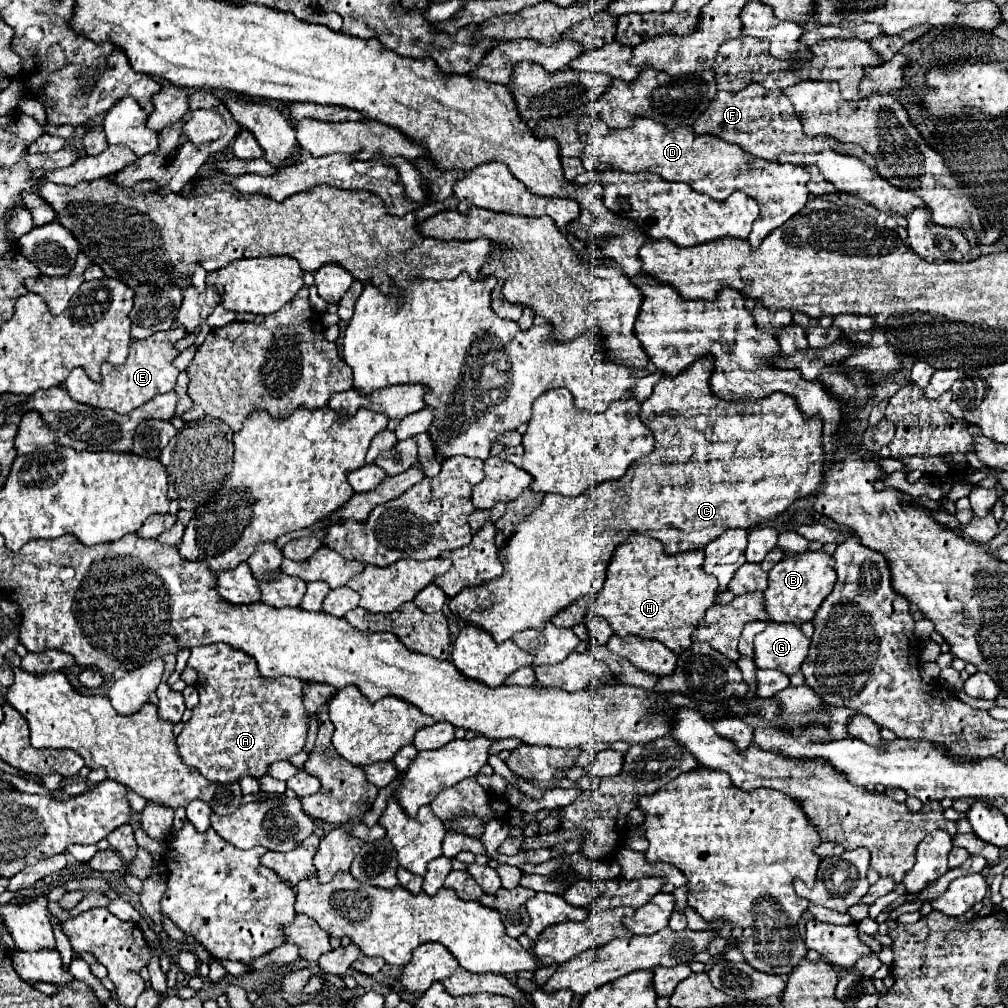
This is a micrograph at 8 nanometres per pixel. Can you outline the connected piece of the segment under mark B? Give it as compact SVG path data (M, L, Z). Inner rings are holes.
M802 552L798 556L786 556L782 562L778 562L770 570L768 588L764 590L764 604L770 622L790 622L790 624L804 624L812 622L816 616L820 604L826 600L826 596L832 592L836 584L836 570L834 570L834 558L820 552Z

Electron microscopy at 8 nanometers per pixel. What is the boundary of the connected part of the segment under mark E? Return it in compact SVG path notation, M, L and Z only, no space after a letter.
M156 332L154 336L146 340L134 340L130 346L130 354L126 364L118 368L110 368L110 364L102 366L102 382L94 384L88 376L84 376L82 368L76 368L64 388L70 392L70 396L82 404L94 406L94 408L110 408L118 414L130 414L138 406L152 400L156 394L164 394L174 390L178 370L172 366L174 358L178 356L178 350L174 348L174 336L172 332Z

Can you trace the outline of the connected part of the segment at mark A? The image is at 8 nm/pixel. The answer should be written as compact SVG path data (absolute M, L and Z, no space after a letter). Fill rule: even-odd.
M208 644L190 649L188 666L198 672L196 690L200 704L192 710L192 720L184 724L182 734L176 738L182 760L196 768L210 782L238 782L242 774L260 778L272 762L286 760L302 752L308 732L308 714L304 710L304 682L302 680L266 680L260 676L254 658L229 644Z

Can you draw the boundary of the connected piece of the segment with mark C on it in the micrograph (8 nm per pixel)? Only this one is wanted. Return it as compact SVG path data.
M702 358L698 360L698 364L692 364L686 372L678 374L678 376L664 376L656 386L654 392L648 400L642 402L640 408L640 420L650 428L650 432L654 432L654 452L650 452L650 456L646 456L646 460L638 460L638 464L632 464L630 470L620 478L620 480L610 480L610 482L602 482L600 486L574 496L574 498L566 498L560 494L546 494L544 502L536 508L534 514L530 514L518 528L516 532L510 536L510 540L506 542L506 546L500 550L500 562L504 566L504 574L492 582L486 582L482 586L476 588L466 588L460 594L456 594L454 598L450 598L448 608L466 624L478 626L482 630L486 630L498 644L512 638L512 634L520 632L520 630L528 630L528 628L538 628L542 630L544 624L556 616L560 610L564 610L566 606L570 606L572 602L576 602L580 596L586 594L596 594L602 590L602 584L606 580L606 566L614 554L614 550L632 534L646 534L650 538L656 538L658 542L662 542L664 552L668 556L680 554L680 552L688 552L688 550L698 550L704 548L706 544L710 544L712 540L716 540L720 534L724 534L730 528L754 528L766 520L772 520L780 514L784 514L788 510L790 504L794 504L800 498L806 498L810 494L814 494L818 490L818 486L822 484L822 476L824 476L824 452L822 452L822 420L818 418L810 418L804 420L796 400L792 396L784 396L782 392L774 392L772 396L766 396L762 400L744 400L744 402L724 402L720 398L716 398L710 392L710 368L712 362L710 358Z

